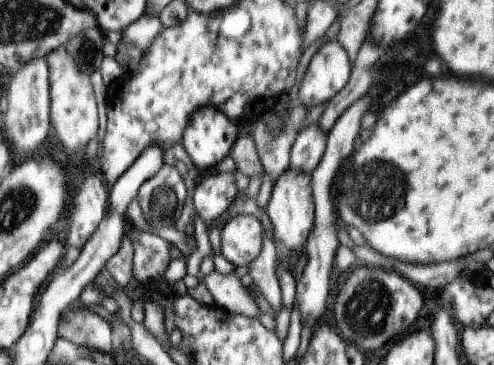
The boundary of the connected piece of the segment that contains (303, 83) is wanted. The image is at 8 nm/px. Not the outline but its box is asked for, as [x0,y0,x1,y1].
[298,39,351,110]

